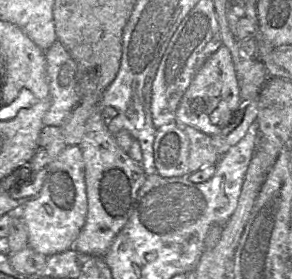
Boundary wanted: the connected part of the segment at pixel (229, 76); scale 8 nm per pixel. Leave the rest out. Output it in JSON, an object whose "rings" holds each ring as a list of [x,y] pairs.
{"rings":[[[220,46],[191,81],[176,111],[176,124],[193,127],[211,137],[227,126],[242,99],[232,56],[228,48]]]}

